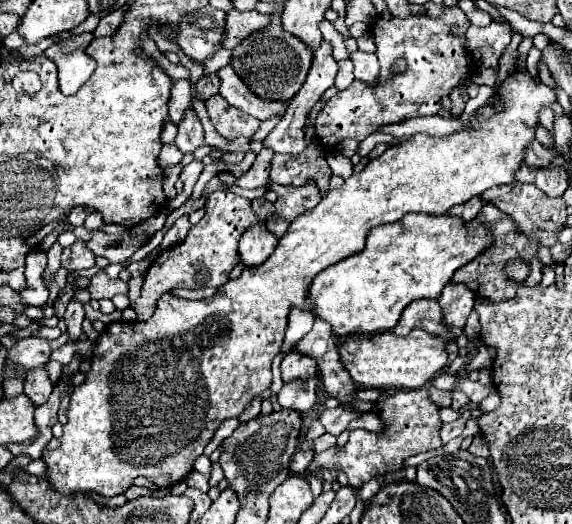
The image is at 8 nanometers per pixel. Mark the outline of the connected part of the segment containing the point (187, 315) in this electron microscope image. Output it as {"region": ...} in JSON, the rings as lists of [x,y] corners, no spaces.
{"region":[[[514,72],[510,74],[496,90],[494,90],[494,96],[486,102],[494,114],[486,116],[480,120],[480,110],[476,110],[470,118],[468,118],[468,128],[456,132],[456,134],[450,134],[450,136],[442,136],[442,138],[432,138],[432,136],[426,136],[426,134],[416,134],[414,138],[410,140],[402,140],[394,146],[390,146],[382,156],[378,158],[372,158],[366,168],[358,174],[352,174],[346,184],[342,188],[336,188],[336,190],[330,190],[324,194],[324,198],[320,200],[320,204],[308,212],[304,212],[302,216],[298,216],[288,232],[280,238],[274,254],[262,264],[262,268],[244,268],[242,276],[238,280],[228,280],[224,286],[218,288],[218,294],[212,296],[212,298],[206,298],[206,300],[184,300],[184,298],[178,298],[174,294],[164,294],[160,300],[158,300],[158,308],[154,312],[154,316],[146,322],[114,322],[110,324],[98,338],[96,346],[94,346],[94,356],[92,356],[92,368],[86,372],[86,380],[84,384],[76,386],[72,396],[70,396],[70,406],[68,406],[68,424],[64,426],[64,436],[62,436],[62,444],[60,448],[56,450],[48,450],[44,452],[42,460],[46,464],[46,472],[50,476],[50,484],[52,488],[58,492],[58,494],[72,494],[72,492],[98,492],[102,496],[116,496],[116,494],[122,494],[126,492],[134,478],[136,476],[144,476],[148,478],[150,482],[154,482],[158,488],[170,488],[182,480],[188,478],[188,474],[192,472],[192,464],[196,460],[196,456],[200,456],[206,448],[206,444],[214,438],[214,432],[218,430],[218,426],[226,420],[226,418],[238,418],[254,400],[254,396],[262,394],[262,390],[270,388],[270,382],[272,382],[272,372],[270,372],[270,364],[274,360],[274,356],[280,352],[280,346],[284,342],[284,332],[286,332],[286,322],[288,322],[288,312],[292,306],[298,306],[302,310],[306,310],[304,306],[304,298],[306,298],[306,292],[310,288],[310,282],[316,274],[320,274],[324,268],[364,250],[366,246],[366,238],[368,238],[368,230],[372,230],[372,226],[380,226],[380,224],[390,224],[390,222],[398,222],[400,218],[404,218],[406,214],[410,212],[422,212],[422,214],[444,214],[446,210],[450,210],[452,206],[456,204],[464,204],[468,202],[470,198],[474,196],[480,196],[484,190],[488,190],[490,186],[496,186],[496,184],[508,184],[508,182],[514,182],[514,176],[516,176],[516,170],[520,170],[520,162],[524,162],[526,158],[526,148],[534,142],[536,138],[536,128],[538,128],[538,114],[540,110],[544,108],[552,108],[556,102],[556,88],[552,86],[546,86],[542,80],[536,80],[530,76],[530,72]]]}

